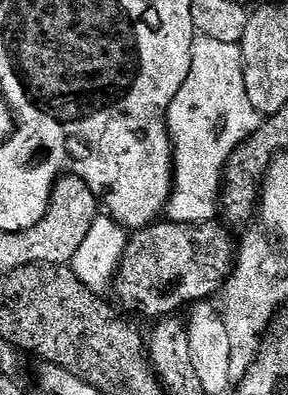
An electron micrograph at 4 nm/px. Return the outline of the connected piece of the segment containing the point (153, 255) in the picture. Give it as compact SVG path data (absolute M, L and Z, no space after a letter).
M156 221L150 227L134 232L128 238L123 259L119 262L117 282L113 287L116 301L125 310L136 311L137 314L151 319L150 321L155 321L160 317L174 316L183 306L186 308L188 305L201 303L218 296L236 264L237 243L233 237L231 240L226 226L218 227L217 224L218 222L215 221L210 223Z

